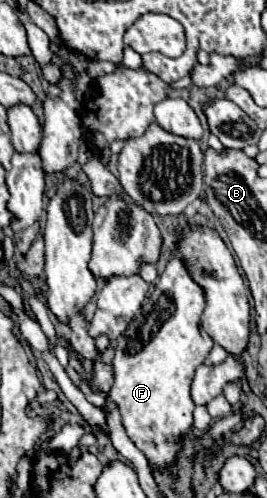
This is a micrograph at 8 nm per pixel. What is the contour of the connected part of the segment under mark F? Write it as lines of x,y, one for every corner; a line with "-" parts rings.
172,258
150,298
142,304
140,316
114,342
114,386
106,392
106,402
112,402
120,410
128,438
148,458
154,472
170,474
170,466
182,450
182,438
194,424
190,384
196,366
204,362
214,344
200,328
204,306
202,288
190,280
182,260

